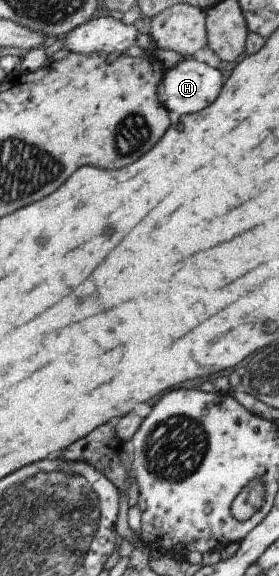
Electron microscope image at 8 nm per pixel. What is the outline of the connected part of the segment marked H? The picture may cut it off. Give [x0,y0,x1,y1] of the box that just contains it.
[158,58,225,115]

